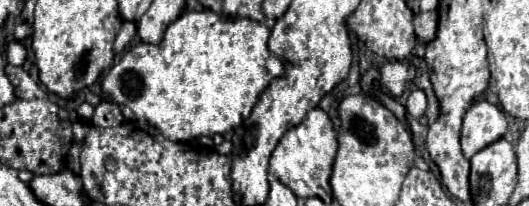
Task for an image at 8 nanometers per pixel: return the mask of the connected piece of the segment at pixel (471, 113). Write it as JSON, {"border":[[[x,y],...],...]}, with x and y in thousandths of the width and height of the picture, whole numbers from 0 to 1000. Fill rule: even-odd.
{"border":[[[896,490],[892,510],[885,510],[873,587],[873,655],[870,655],[877,762],[888,772],[919,704],[953,665],[957,607],[960,607],[957,568],[938,510],[922,490]]]}

